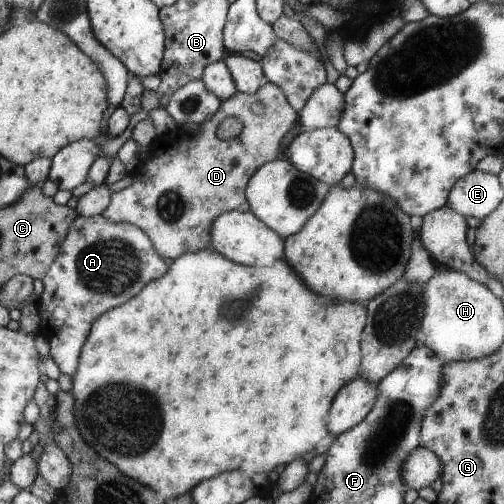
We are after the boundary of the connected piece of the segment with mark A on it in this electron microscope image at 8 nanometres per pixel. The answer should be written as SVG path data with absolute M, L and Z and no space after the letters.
M94 215L79 218L71 224L67 238L63 240L58 258L41 279L43 291L36 303L41 318L38 334L44 336L50 345L50 354L58 365L61 374L74 376L79 368L84 343L91 334L91 326L104 312L128 302L136 296L150 280L156 280L167 274L168 266L162 260L158 250L154 250L152 239L135 224L111 221L105 216Z

